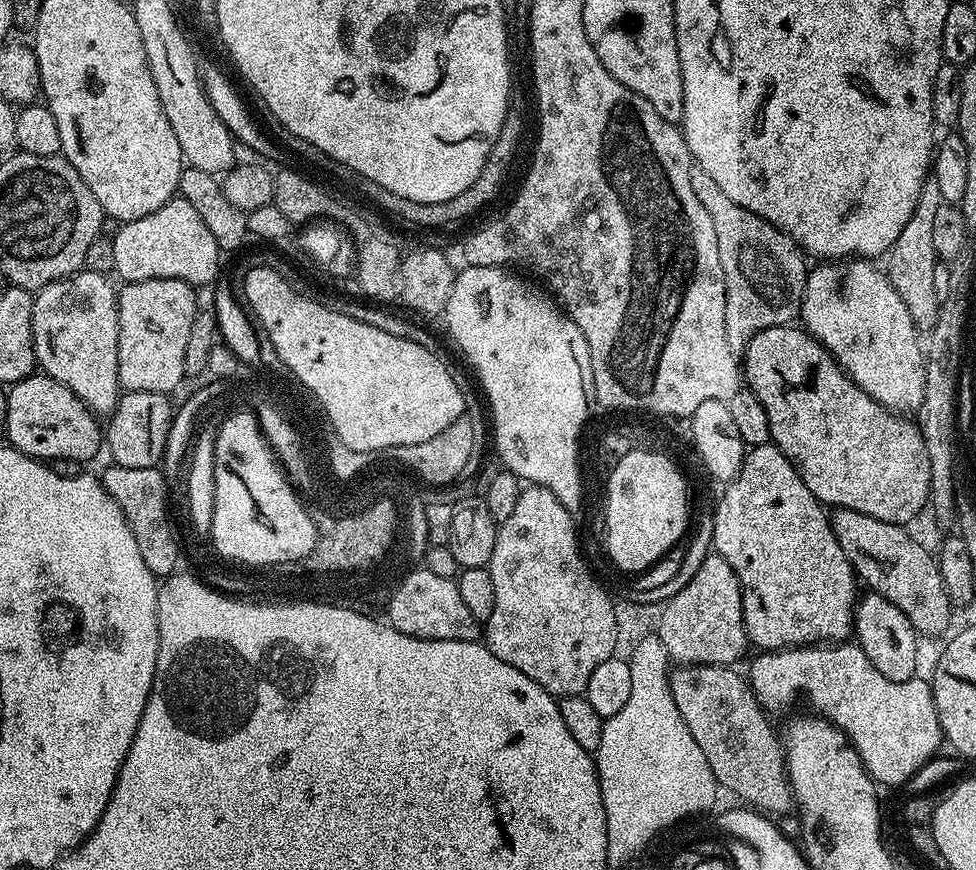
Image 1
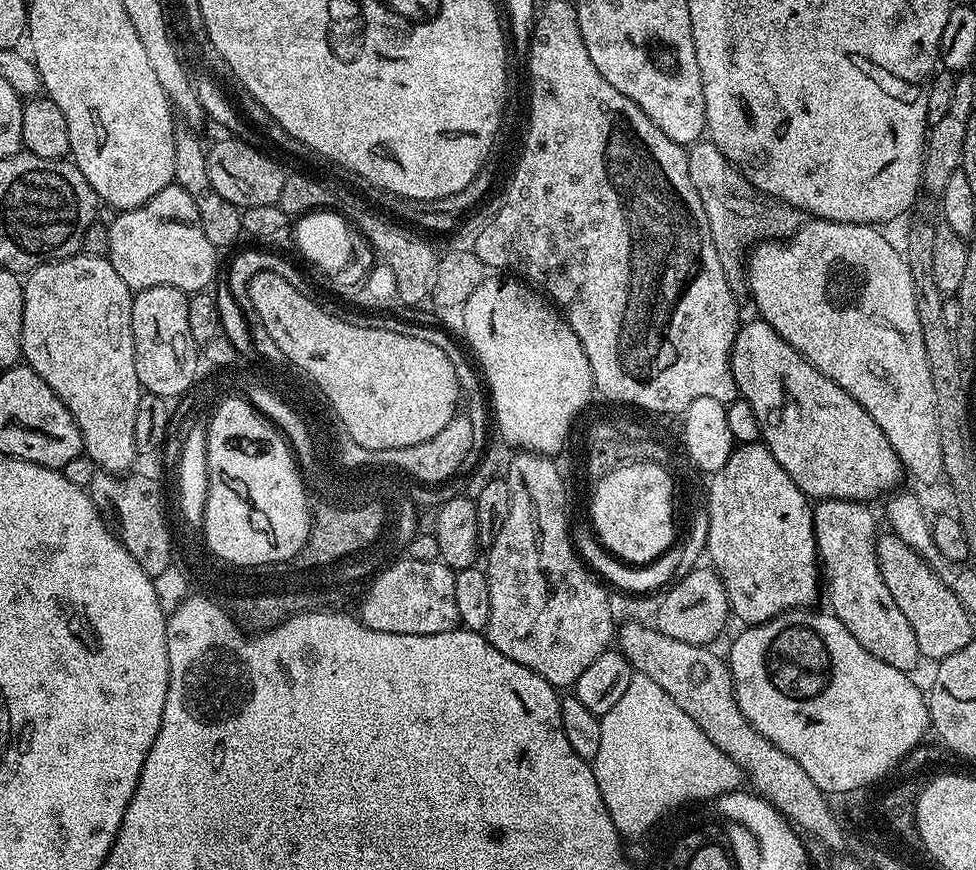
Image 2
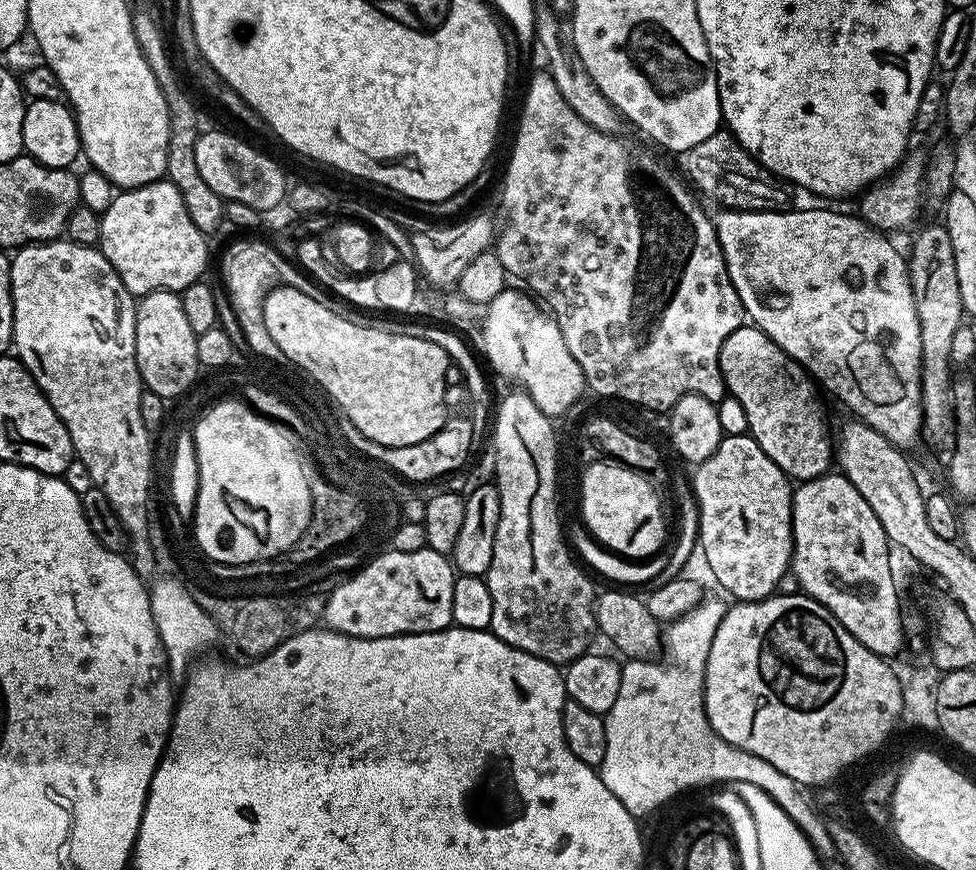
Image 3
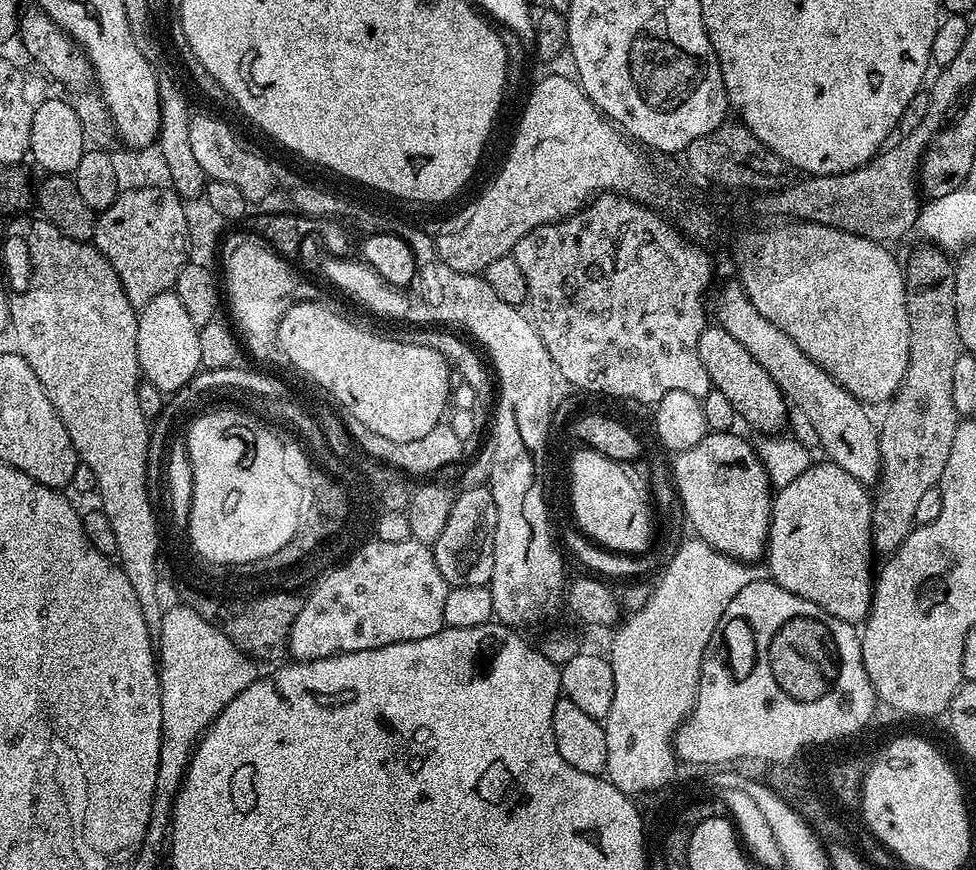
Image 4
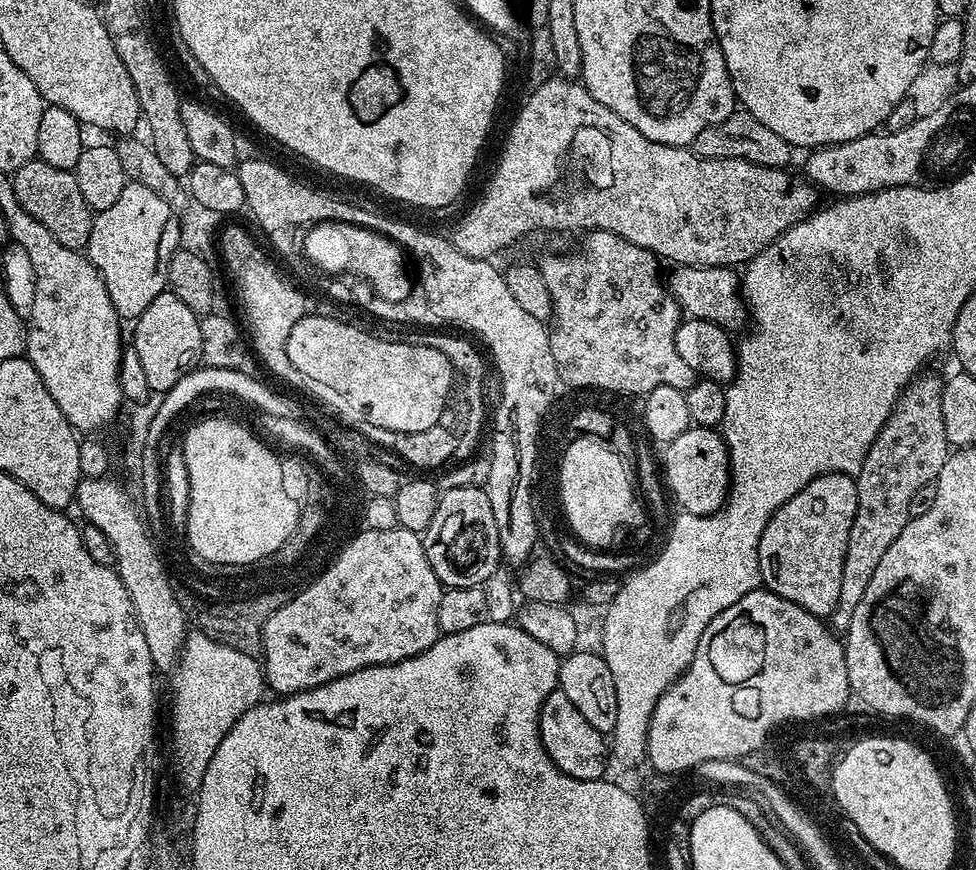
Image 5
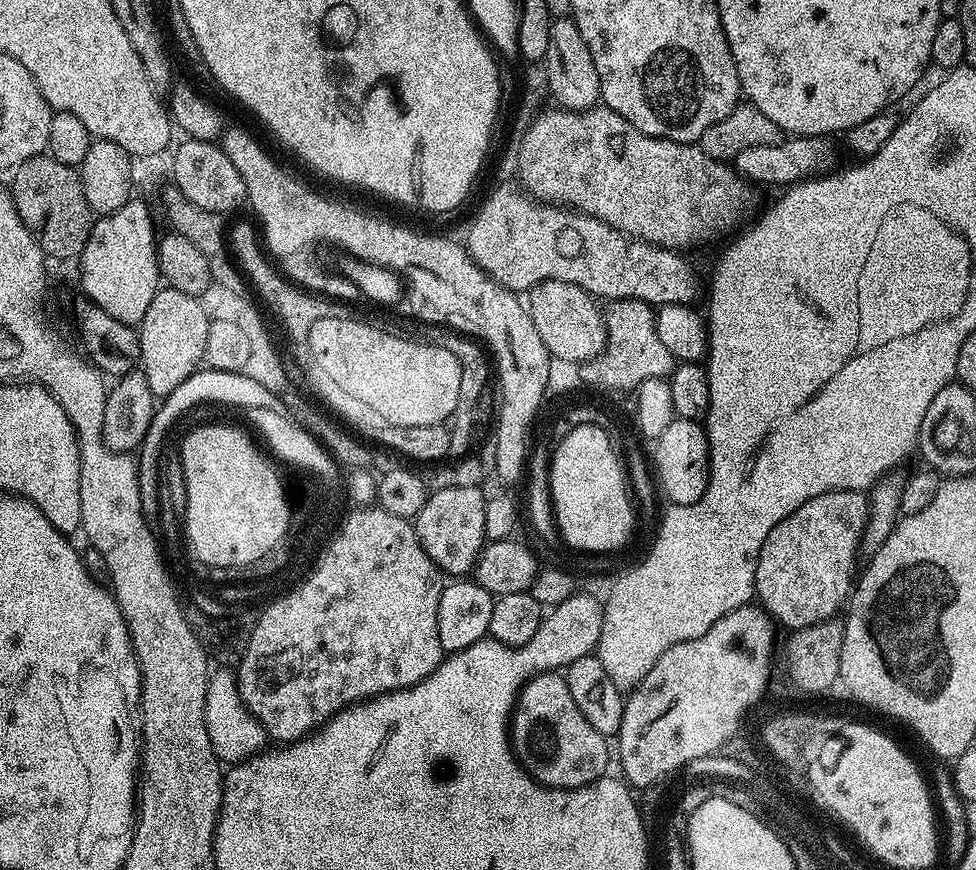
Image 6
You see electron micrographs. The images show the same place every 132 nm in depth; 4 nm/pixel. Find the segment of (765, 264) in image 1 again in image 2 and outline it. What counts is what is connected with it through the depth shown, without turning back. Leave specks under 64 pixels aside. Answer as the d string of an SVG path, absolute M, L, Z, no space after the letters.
M701 139L691 145L687 153L690 182L694 182L694 190L698 190L698 198L702 198L702 210L706 210L706 222L710 222L710 238L714 238L714 250L718 250L718 258L722 262L724 273L728 275L729 284L739 285L739 280L741 283L745 279L746 257L753 245L769 238L793 236L800 229L802 213L794 206L790 206L790 202L782 202L782 198L774 198L770 194L758 191L711 140Z

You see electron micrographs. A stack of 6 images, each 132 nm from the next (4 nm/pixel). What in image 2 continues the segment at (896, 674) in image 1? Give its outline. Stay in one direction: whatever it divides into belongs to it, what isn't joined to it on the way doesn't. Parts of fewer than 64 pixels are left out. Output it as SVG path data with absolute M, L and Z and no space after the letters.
M822 500L815 505L812 513L812 521L814 522L814 534L816 535L816 554L818 563L822 573L823 583L826 585L826 596L828 592L828 600L832 615L837 616L842 622L842 626L846 626L846 630L850 630L850 634L854 634L854 638L862 645L867 652L874 654L874 658L882 658L882 662L886 662L886 666L894 666L894 670L902 670L903 672L915 673L915 668L922 664L922 657L918 650L918 641L914 639L914 630L910 630L910 622L906 622L902 610L898 610L898 602L894 602L894 597L890 594L886 582L882 582L882 574L878 570L878 562L876 561L876 542L878 539L878 531L876 532L876 520L872 517L872 512L867 503L859 500Z

